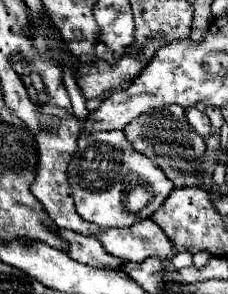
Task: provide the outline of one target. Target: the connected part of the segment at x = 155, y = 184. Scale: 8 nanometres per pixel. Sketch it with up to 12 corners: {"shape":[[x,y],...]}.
{"shape":[[122,131],[86,135],[66,171],[78,215],[148,219],[174,189]]}

